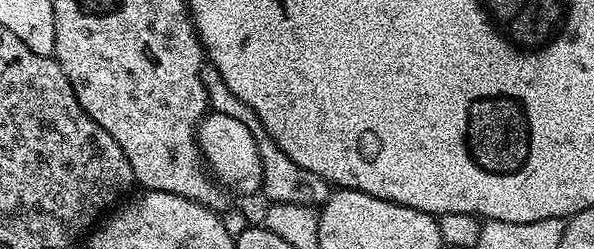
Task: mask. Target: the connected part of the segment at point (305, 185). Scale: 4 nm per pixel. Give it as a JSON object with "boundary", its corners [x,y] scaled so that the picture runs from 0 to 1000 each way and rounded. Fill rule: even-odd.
{"boundary":[[[343,257],[338,273],[338,321],[345,337],[350,430],[360,454],[389,458],[399,482],[406,482],[406,498],[412,498],[412,514],[419,514],[426,562],[433,562],[433,610],[439,610],[439,691],[443,695],[441,791],[449,791],[449,811],[456,819],[478,811],[529,835],[542,831],[544,815],[551,807],[551,791],[561,775],[552,731],[540,707],[527,707],[527,691],[520,691],[520,675],[507,675],[507,659],[487,643],[487,627],[480,627],[480,610],[473,610],[473,594],[466,594],[460,546],[453,546],[453,530],[446,530],[446,498],[439,498],[433,450],[426,450],[426,434],[419,434],[419,418],[412,418],[412,402],[392,386],[386,337],[379,337],[379,321],[372,321],[362,265]]]}

